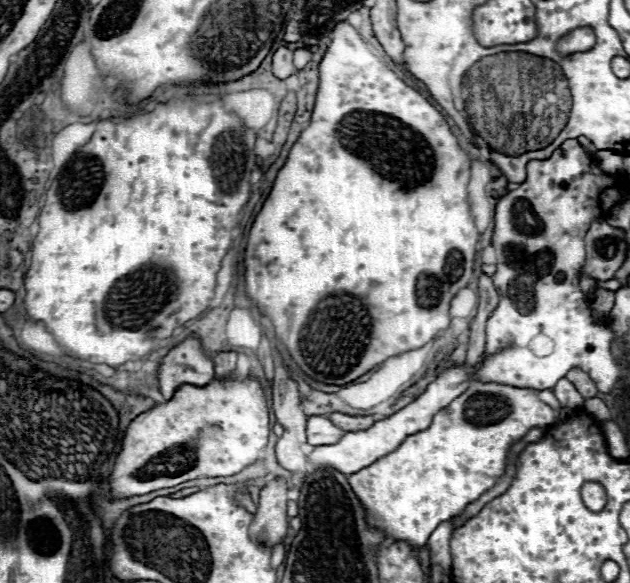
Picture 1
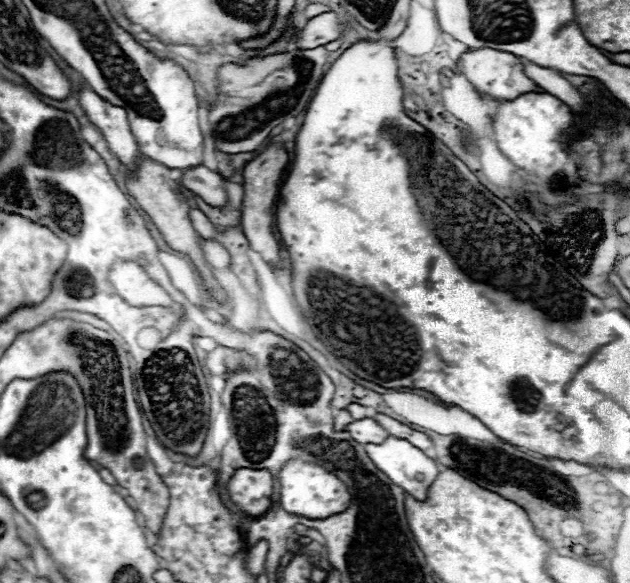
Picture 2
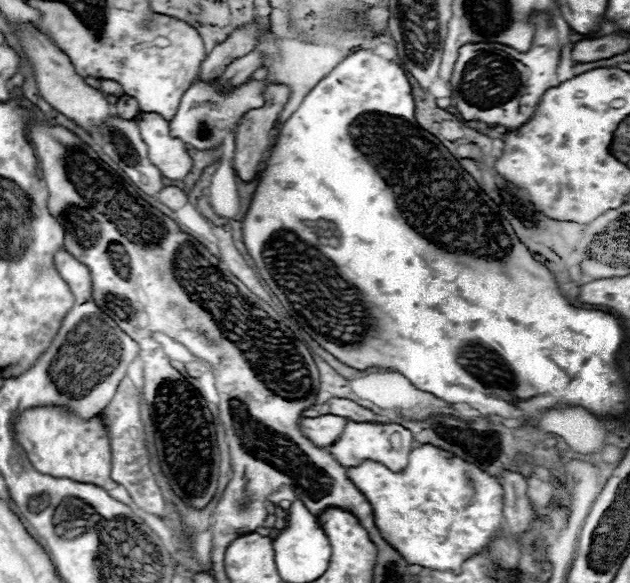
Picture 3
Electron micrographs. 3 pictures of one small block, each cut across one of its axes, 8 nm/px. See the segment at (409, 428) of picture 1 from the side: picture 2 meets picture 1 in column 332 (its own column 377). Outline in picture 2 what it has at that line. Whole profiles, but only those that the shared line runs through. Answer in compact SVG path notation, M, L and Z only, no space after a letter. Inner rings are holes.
M394 436L384 440L382 444L364 444L364 450L368 452L368 458L376 464L376 468L380 468L396 486L404 488L416 500L426 500L428 488L432 486L432 482L440 472L440 466L432 458L428 458L422 450L418 450L410 442Z

